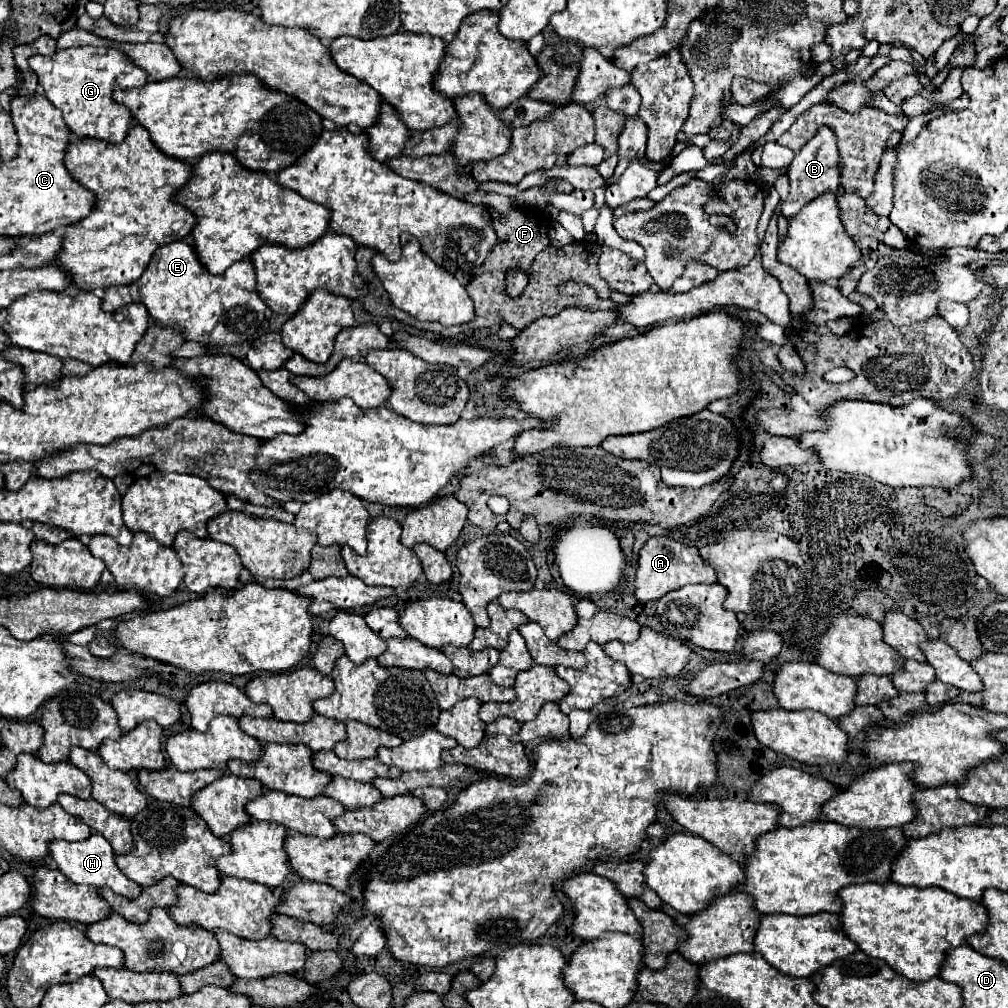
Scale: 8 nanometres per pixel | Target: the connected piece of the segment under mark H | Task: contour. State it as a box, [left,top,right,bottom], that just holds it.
[50,833,142,899]

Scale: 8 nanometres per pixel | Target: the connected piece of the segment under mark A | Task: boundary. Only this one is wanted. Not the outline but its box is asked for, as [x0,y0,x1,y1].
[636,537,718,601]

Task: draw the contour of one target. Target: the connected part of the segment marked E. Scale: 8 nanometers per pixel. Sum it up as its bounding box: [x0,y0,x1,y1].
[102,241,266,347]

